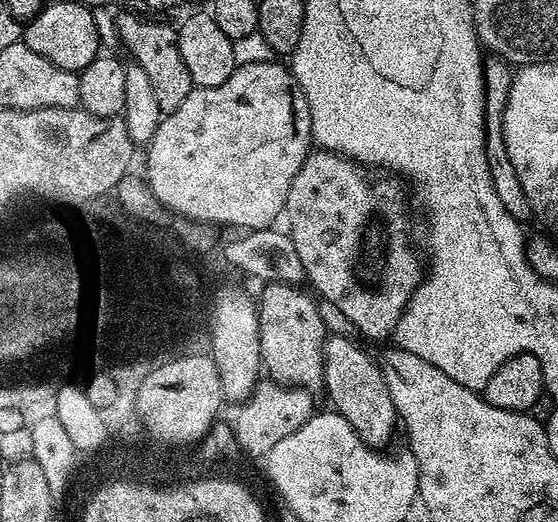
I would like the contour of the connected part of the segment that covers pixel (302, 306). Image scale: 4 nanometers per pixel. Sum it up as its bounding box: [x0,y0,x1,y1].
[257,282,329,388]

